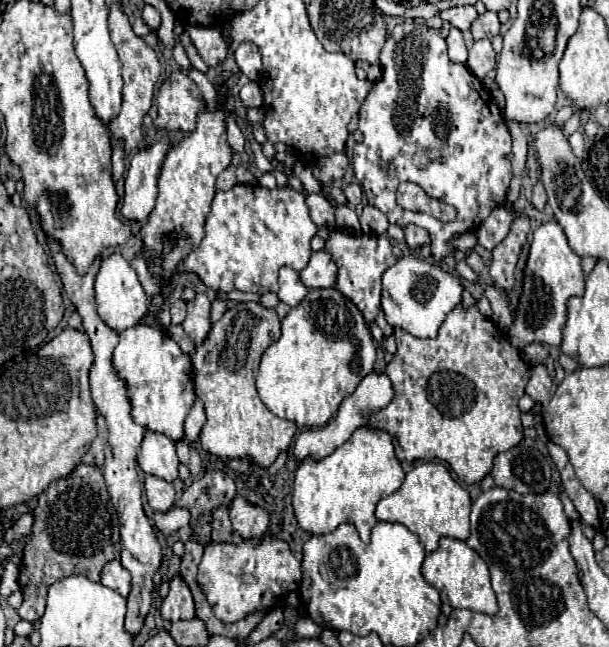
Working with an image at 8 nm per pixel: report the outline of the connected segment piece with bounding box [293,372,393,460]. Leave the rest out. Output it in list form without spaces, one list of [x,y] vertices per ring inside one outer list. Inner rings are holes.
[[[371,372],[371,374],[367,374],[359,382],[359,386],[355,388],[355,392],[351,396],[347,396],[339,404],[339,412],[335,416],[335,422],[325,424],[321,430],[313,428],[313,430],[307,430],[307,432],[299,434],[299,438],[295,440],[295,450],[293,450],[295,456],[297,456],[297,460],[303,460],[307,456],[313,456],[313,458],[329,456],[335,448],[339,448],[345,440],[351,438],[351,434],[355,432],[355,428],[367,424],[369,416],[375,414],[377,410],[385,408],[391,400],[393,400],[393,386],[391,386],[391,380],[387,378],[387,374],[383,374],[383,372]]]

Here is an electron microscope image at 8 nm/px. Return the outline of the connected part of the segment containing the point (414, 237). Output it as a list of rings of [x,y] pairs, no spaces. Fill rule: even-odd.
[[[407,224],[403,232],[405,232],[405,242],[409,244],[409,248],[421,248],[423,244],[429,244],[429,234],[415,224]]]

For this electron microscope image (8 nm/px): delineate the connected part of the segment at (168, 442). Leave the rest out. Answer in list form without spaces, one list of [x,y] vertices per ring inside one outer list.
[[[145,432],[137,462],[145,474],[159,476],[167,482],[173,482],[177,478],[179,458],[175,454],[175,442],[163,434]]]

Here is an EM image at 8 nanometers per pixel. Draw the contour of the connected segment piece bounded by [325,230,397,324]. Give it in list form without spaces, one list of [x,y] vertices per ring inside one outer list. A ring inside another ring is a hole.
[[[333,230],[325,240],[325,250],[331,254],[337,264],[337,282],[335,288],[347,296],[363,314],[365,322],[375,322],[381,308],[381,276],[393,266],[397,260],[391,252],[391,240],[383,236],[367,236],[367,234],[349,234],[343,230]]]

